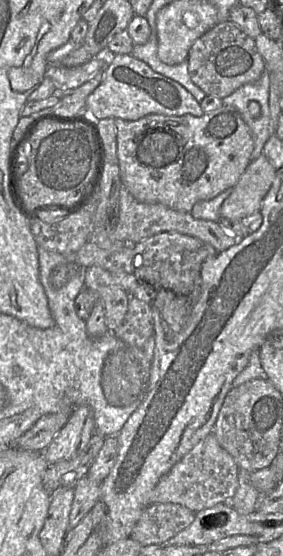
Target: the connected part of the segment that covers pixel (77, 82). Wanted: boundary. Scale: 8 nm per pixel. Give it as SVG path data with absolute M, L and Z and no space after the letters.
M107 47L94 59L77 67L67 68L58 64L50 64L46 76L52 80L57 91L70 91L92 79L101 69L106 69L115 56L116 54Z

